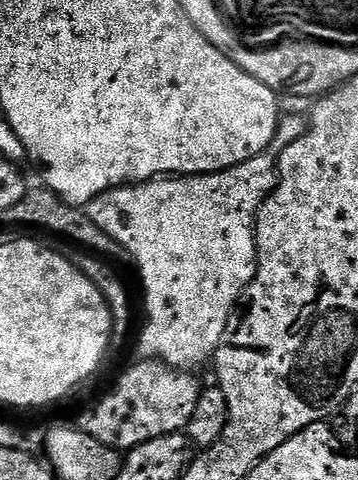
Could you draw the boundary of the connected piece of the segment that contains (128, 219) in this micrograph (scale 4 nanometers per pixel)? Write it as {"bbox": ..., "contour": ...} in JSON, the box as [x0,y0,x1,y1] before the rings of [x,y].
{"bbox":[87,150,277,369],"contour":[[[272,150],[256,155],[246,163],[235,165],[226,171],[216,171],[214,175],[187,175],[184,177],[158,177],[147,183],[135,183],[124,187],[111,187],[99,197],[87,204],[87,214],[103,233],[107,233],[121,246],[122,252],[137,262],[137,271],[141,274],[141,287],[145,290],[145,315],[149,320],[141,331],[141,340],[137,347],[144,358],[149,361],[157,360],[173,369],[183,369],[189,363],[203,362],[204,359],[214,358],[219,341],[227,329],[227,321],[237,308],[239,297],[245,292],[245,286],[253,280],[257,272],[257,214],[265,198],[277,187],[277,155]]]}

